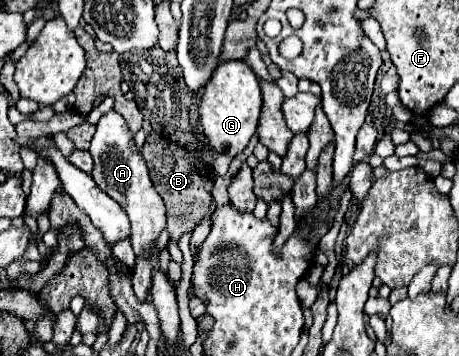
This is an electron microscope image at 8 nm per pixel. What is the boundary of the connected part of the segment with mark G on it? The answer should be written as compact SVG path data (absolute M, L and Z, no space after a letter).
M228 60L220 64L212 80L204 88L202 104L200 104L200 124L204 134L210 140L210 146L218 154L240 154L250 138L256 134L258 118L262 108L262 92L260 92L260 80L254 74L254 70L244 60Z

